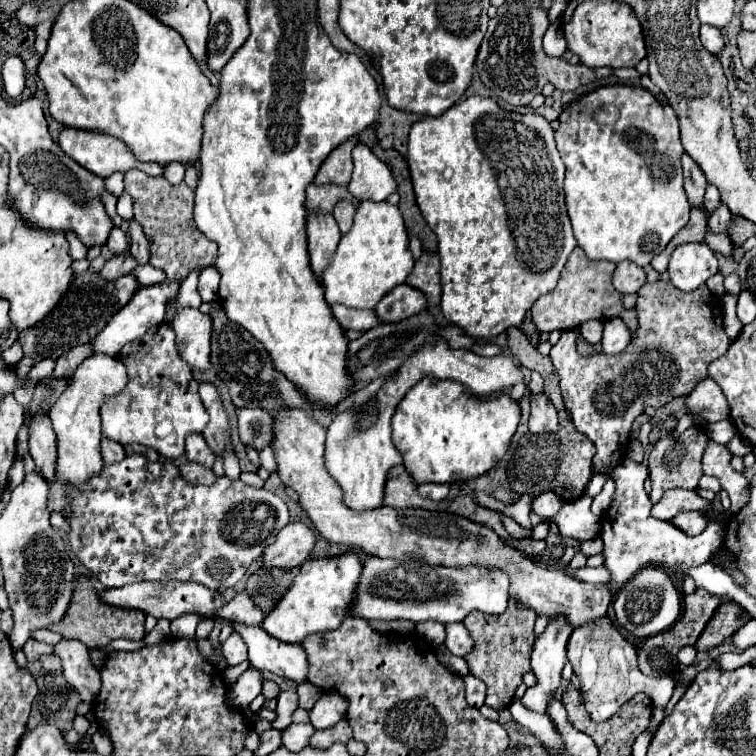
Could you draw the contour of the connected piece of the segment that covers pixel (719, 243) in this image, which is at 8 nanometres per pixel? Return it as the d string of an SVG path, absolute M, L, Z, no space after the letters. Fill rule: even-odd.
M707 227L707 233L705 233L705 243L707 243L715 253L725 255L725 257L729 257L731 251L733 251L733 243L731 243L729 235L725 235L725 233L715 235L715 231L711 231L709 227Z

